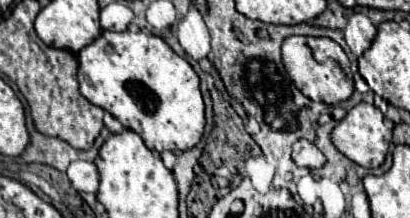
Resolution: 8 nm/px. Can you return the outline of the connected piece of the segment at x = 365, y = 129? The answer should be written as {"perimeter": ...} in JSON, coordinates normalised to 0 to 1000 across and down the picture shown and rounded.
{"perimeter":[[[878,468],[820,569],[820,587],[810,596],[810,651],[844,725],[854,725],[873,761],[922,771],[941,725],[941,697],[956,642],[956,587],[961,587],[961,560],[951,560],[912,477]]]}

